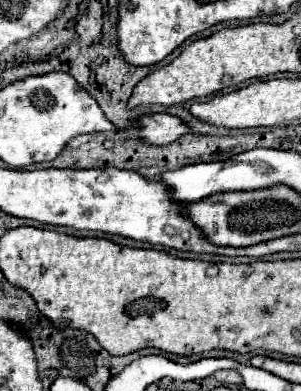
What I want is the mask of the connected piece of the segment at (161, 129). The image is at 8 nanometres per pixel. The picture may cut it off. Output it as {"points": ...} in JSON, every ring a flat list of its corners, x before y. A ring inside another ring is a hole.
{"points":[[156,113,156,115,146,115,146,117,140,119,140,137,148,143,168,145,168,143,176,141,180,135,190,131,174,115,168,115,168,113],[156,115,160,115,164,119,164,125,156,125]]}

